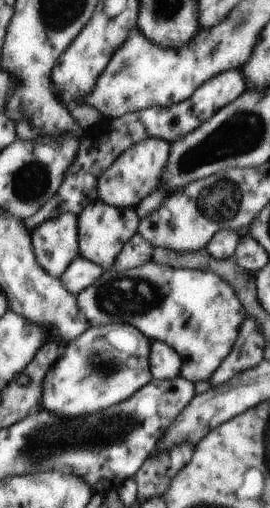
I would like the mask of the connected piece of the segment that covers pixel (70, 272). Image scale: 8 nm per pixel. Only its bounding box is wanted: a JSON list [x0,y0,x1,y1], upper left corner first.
[61,254,104,295]

